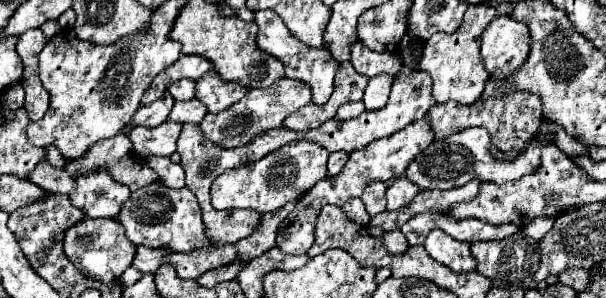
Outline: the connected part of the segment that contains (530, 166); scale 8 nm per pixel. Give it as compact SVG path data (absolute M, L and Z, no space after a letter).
M472 127L472 129L464 129L444 141L432 141L428 145L428 149L418 155L406 169L406 175L412 183L416 183L420 189L452 189L452 187L462 187L464 183L472 181L472 177L480 179L480 181L492 181L492 183L506 183L506 181L514 181L520 179L522 175L528 175L532 171L538 169L540 163L540 153L542 147L554 145L554 141L540 141L540 139L532 139L532 143L528 143L528 151L524 151L524 155L514 157L512 161L496 161L490 153L488 153L488 131L482 127Z

